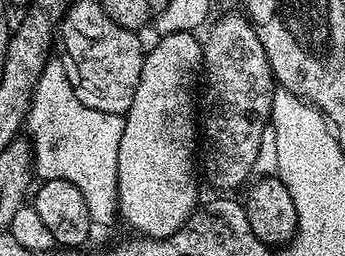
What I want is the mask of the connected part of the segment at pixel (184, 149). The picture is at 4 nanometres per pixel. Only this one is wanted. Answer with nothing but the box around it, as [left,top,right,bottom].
[117,31,204,239]

